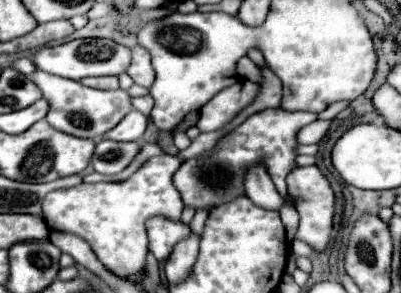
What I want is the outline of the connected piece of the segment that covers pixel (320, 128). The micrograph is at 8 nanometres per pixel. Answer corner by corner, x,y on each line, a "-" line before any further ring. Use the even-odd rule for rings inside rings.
317,119
317,121
309,123
307,127
303,127
303,129
299,131
299,137
297,137
297,139
299,139
299,143
301,143
301,145
319,143
319,141
327,135
329,125
331,125
331,121
321,121
321,119

